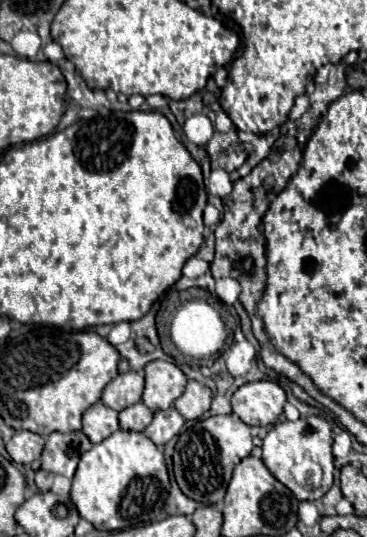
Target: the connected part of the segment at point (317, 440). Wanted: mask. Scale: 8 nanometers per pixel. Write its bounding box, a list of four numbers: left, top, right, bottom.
[262,415,334,501]

